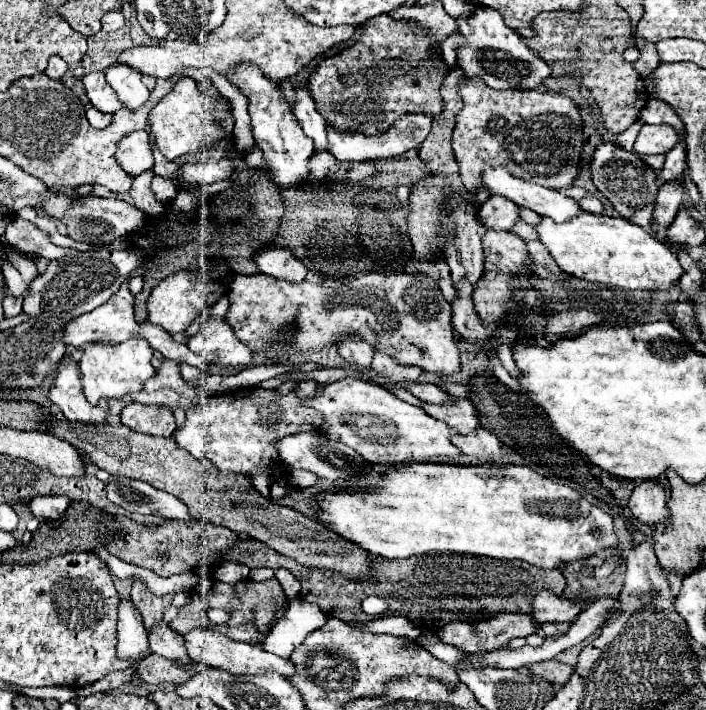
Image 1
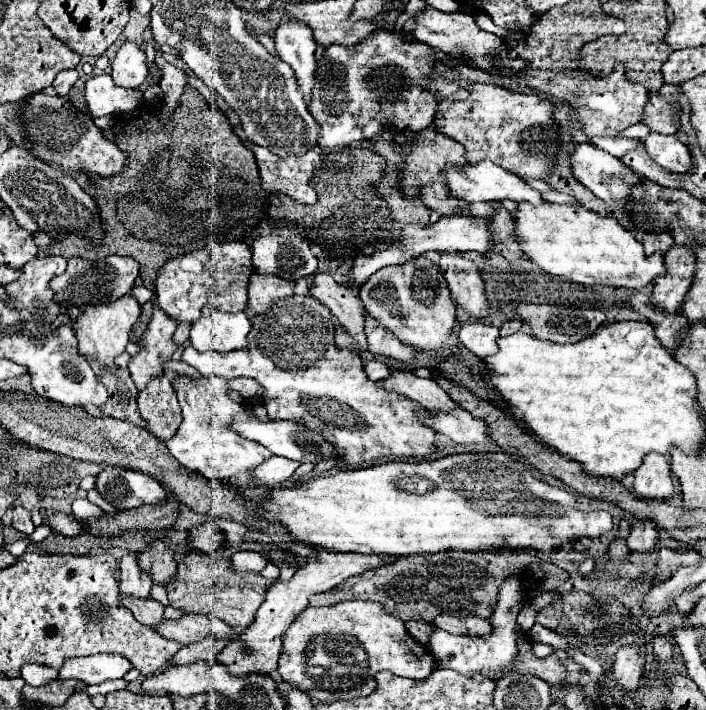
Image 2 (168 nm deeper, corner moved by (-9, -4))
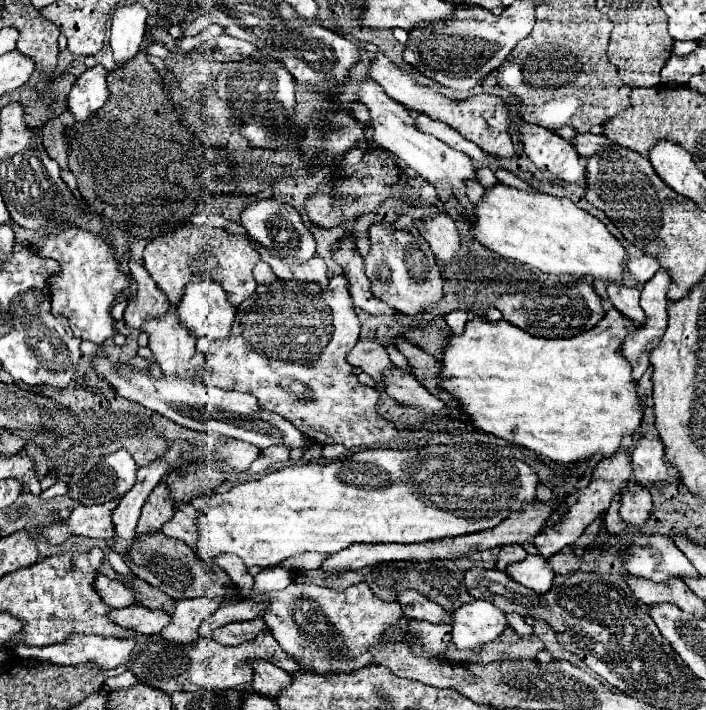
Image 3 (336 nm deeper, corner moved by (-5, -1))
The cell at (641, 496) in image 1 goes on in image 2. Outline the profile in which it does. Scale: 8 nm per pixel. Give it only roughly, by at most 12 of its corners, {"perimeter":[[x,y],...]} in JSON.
{"perimeter":[[649,453],[635,471],[635,493],[669,499],[667,455]]}

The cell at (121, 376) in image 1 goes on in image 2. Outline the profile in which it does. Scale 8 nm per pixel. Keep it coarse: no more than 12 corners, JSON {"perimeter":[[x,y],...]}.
{"perimeter":[[129,293],[99,299],[73,325],[79,353],[115,371],[139,319]]}

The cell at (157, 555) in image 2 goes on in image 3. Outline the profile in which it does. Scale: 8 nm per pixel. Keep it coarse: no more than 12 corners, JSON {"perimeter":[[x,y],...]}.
{"perimeter":[[165,482],[157,484],[141,510],[137,534],[161,532],[173,518]]}

